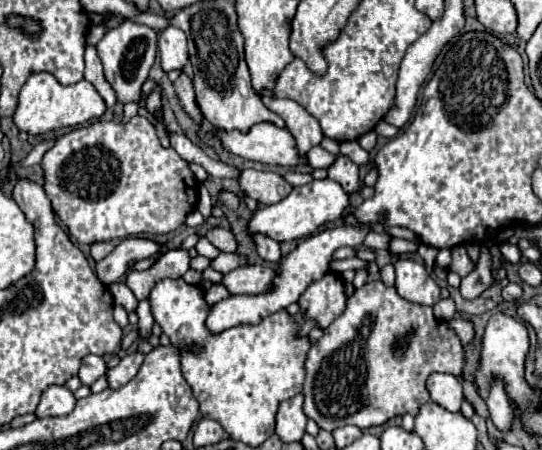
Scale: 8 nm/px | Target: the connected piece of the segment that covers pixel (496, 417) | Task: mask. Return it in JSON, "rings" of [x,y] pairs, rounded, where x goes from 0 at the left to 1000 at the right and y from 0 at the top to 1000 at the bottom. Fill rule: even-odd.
{"rings":[[[915,844],[908,853],[897,898],[900,898],[904,929],[908,929],[911,947],[926,960],[937,960],[945,951],[945,902],[934,884],[934,871],[930,871],[930,858],[926,858],[923,844]]]}

